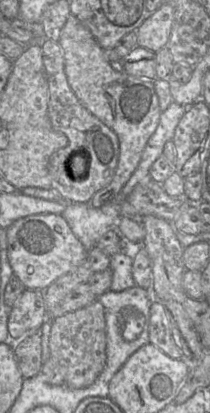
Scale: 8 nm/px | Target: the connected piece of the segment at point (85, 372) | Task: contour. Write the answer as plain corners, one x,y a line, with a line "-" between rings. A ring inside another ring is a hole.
97,300
52,320
49,336
50,355
63,369
64,385
69,388
85,388
96,380
105,367
106,345
104,308

